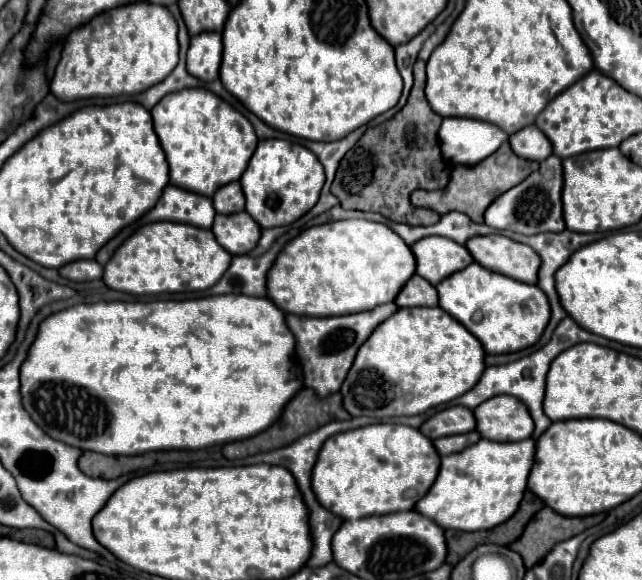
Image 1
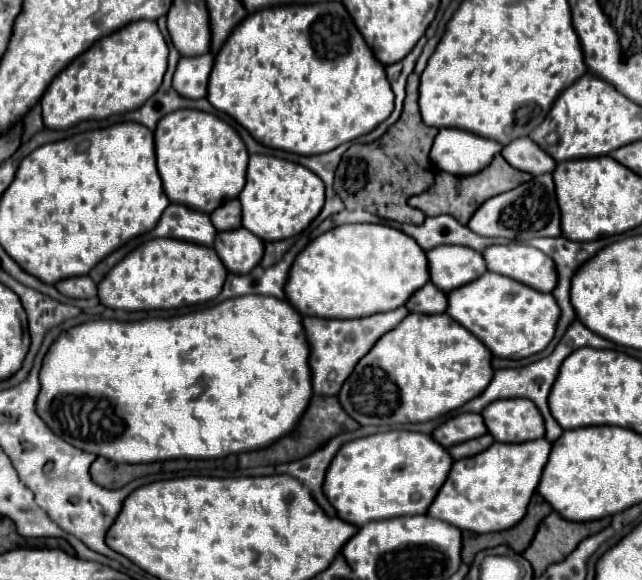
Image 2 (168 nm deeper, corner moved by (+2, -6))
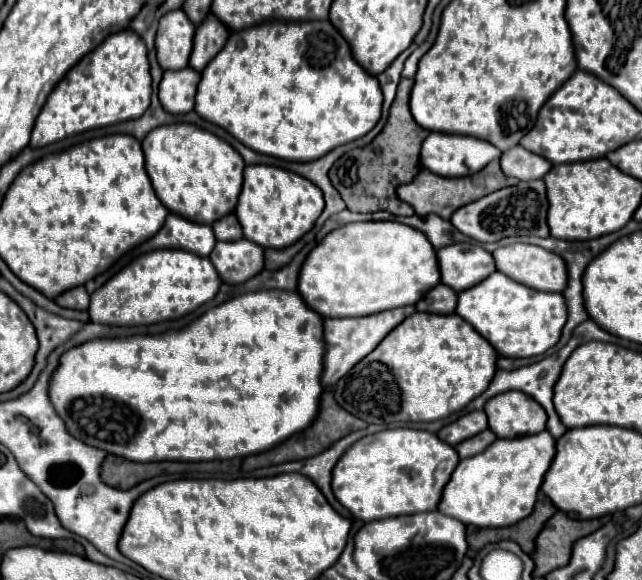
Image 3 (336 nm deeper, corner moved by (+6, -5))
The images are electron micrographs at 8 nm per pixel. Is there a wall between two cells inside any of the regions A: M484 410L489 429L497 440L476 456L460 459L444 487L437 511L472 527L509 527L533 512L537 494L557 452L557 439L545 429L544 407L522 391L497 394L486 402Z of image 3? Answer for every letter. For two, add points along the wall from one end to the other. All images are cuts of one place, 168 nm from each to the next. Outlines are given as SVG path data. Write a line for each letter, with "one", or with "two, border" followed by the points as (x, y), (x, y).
A: two, border (544, 429), (536, 433), (516, 437), (497, 438)

